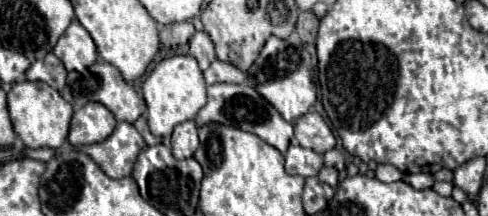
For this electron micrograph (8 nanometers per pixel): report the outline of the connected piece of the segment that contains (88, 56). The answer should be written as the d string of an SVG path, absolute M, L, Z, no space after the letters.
M78 19L70 23L70 27L56 43L54 55L64 63L68 71L80 71L80 73L84 73L84 69L88 69L88 65L92 65L98 59L96 45Z

